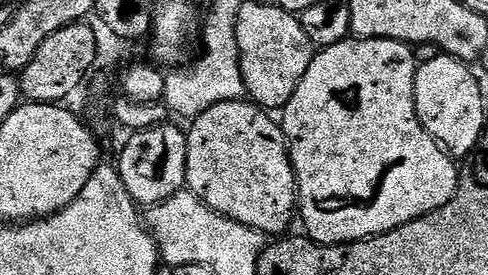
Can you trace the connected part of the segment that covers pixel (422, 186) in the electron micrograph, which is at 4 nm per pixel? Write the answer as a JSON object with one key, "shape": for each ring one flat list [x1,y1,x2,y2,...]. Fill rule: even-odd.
{"shape":[[348,37,337,45,316,50,315,60,305,69,305,77,301,77,301,85,297,85,297,93,289,97,287,106,282,108,281,126,283,136,287,138,287,147,291,151,291,164,295,170,295,186,297,188,297,211,303,214,303,227,306,238,314,243,324,243,326,247,334,247,336,243,355,243,358,239,371,239,386,231,397,229,409,221,422,215,441,209,453,197,459,184,459,167,456,160,448,155,434,137,421,125,415,108,415,73,417,58,410,46,396,39,361,39]]}

